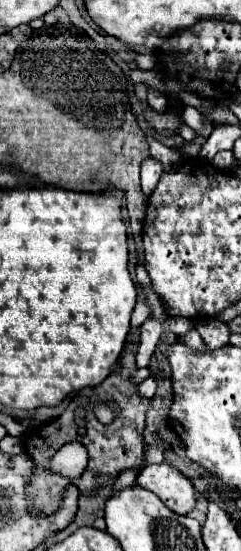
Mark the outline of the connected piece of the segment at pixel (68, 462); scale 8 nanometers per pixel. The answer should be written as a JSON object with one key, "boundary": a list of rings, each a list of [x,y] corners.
{"boundary":[[[67,443],[51,459],[51,467],[67,479],[77,479],[87,467],[87,451],[81,443]]]}

